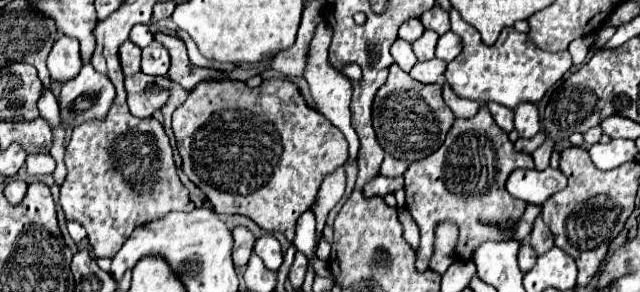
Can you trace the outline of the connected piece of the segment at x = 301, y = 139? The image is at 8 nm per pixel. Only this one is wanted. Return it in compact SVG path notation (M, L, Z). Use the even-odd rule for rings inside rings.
M265 79L263 85L259 85L257 89L249 89L241 81L203 81L203 83L199 83L189 93L189 97L185 99L185 103L175 109L175 113L173 113L173 133L175 133L175 139L177 139L177 151L179 151L181 159L183 159L183 163L181 163L183 173L205 193L205 197L213 205L215 213L245 215L245 217L253 219L265 231L281 231L289 241L293 241L293 237L295 237L295 223L297 223L297 219L307 209L311 209L311 205L315 203L317 189L319 189L321 181L325 179L325 175L329 175L337 167L345 165L345 161L349 157L349 153L347 153L347 141L345 141L343 133L337 127L333 127L323 115L319 115L317 111L309 109L305 105L305 101L303 101L297 85L293 85L291 81L285 81L285 79Z

